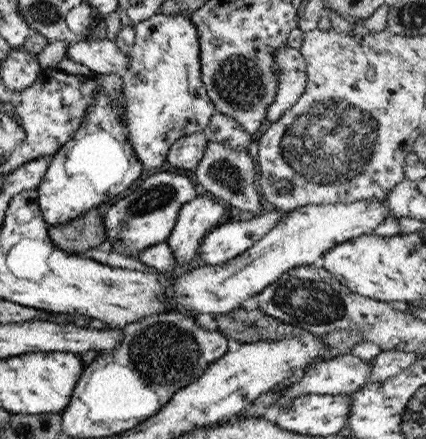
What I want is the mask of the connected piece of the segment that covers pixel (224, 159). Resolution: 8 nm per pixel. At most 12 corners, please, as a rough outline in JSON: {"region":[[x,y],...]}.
{"region":[[209,140],[193,179],[226,207],[264,212],[253,148]]}

